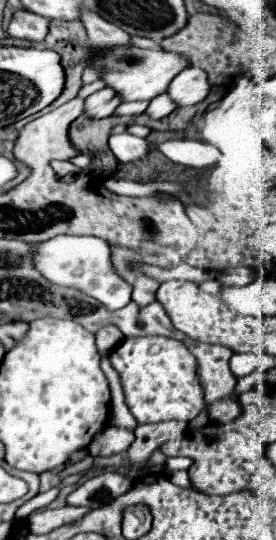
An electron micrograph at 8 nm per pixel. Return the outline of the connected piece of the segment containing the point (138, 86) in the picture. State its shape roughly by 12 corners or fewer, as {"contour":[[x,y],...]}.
{"contour":[[114,46],[82,64],[122,100],[150,100],[188,66],[178,54]]}

